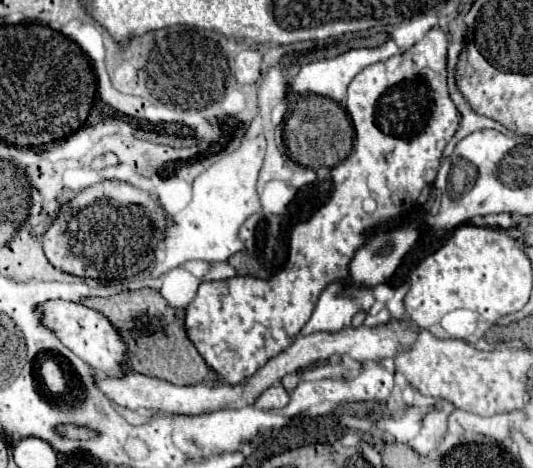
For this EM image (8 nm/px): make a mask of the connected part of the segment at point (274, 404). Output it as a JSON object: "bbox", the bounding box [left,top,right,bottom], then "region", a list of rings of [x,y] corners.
{"bbox":[253,384,289,410],"region":[[[277,384],[261,392],[261,396],[255,400],[253,406],[261,410],[269,410],[269,408],[283,408],[287,406],[287,402],[289,402],[289,392],[281,384]]]}

